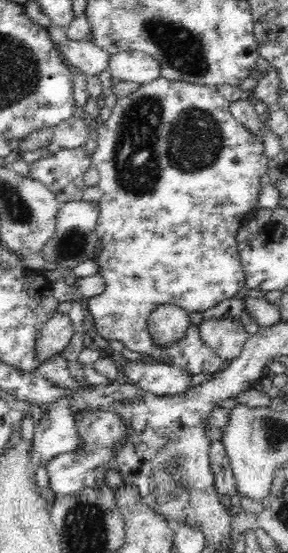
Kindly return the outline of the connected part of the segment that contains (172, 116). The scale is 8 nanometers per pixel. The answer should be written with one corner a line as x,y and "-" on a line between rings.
157,78
155,81
147,85
141,85
135,93
128,94
123,98
118,98
112,109
109,118
105,122
100,122
97,127
97,148
92,155
92,166
98,168
99,181
97,187
103,192
103,196
99,199
99,218
96,224
96,233
98,240
102,242
102,251
96,256
95,261
99,265
97,273
105,279
105,291
102,294
94,296
88,300
88,309
93,316
94,325
97,334
105,340
121,340
125,342
129,350
144,354
145,359
151,363
169,363
177,365
191,373
191,375
207,373
215,374
224,366
225,362
221,357
207,346
201,340
199,335
199,327
190,323
187,332
181,340
169,344
169,346
155,346
152,341
150,330
148,329
149,314
157,306
169,304
171,306
179,306
188,311
205,311
213,308
222,300
235,296
243,287
246,287
245,273
237,254
241,248
241,237
238,237
238,230
241,226
246,225
245,216
253,208
257,207
259,190
259,178
266,174
268,158
265,156
265,148
263,140
257,139
255,135
238,123
238,120
231,113
230,102
220,95
214,88
204,85
194,84
191,82
166,80
165,78

